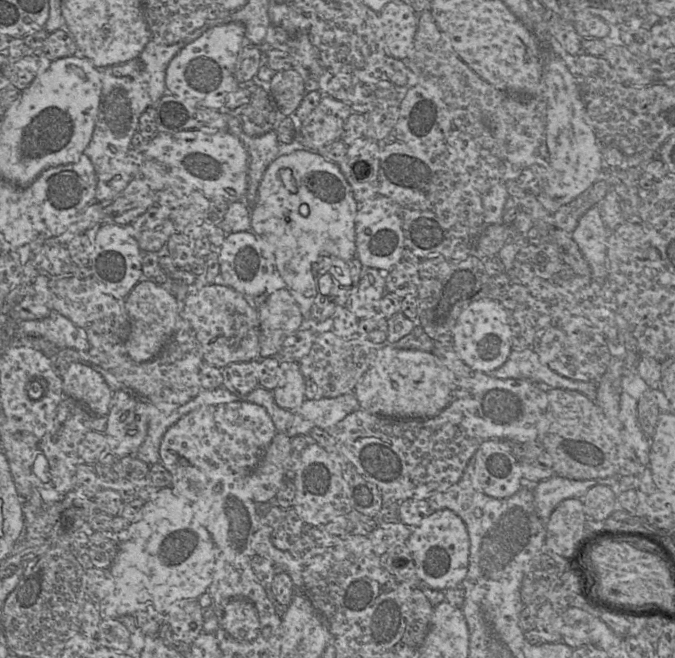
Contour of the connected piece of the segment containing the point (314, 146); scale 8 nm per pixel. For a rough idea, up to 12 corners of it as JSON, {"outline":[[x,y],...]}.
{"outline":[[323,94],[294,140],[318,151],[341,138],[352,113]]}

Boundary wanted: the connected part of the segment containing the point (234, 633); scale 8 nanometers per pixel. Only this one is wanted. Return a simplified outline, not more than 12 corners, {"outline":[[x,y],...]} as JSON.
{"outline":[[247,599],[222,606],[220,626],[239,642],[259,631],[257,609]]}

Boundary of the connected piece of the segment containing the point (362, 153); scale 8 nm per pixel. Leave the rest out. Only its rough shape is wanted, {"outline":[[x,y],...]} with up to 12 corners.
{"outline":[[366,137],[338,163],[359,204],[378,194],[382,143]]}

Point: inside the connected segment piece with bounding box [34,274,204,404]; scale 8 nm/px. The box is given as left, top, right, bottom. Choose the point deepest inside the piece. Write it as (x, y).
(173, 376)

